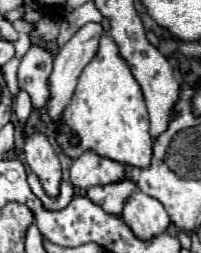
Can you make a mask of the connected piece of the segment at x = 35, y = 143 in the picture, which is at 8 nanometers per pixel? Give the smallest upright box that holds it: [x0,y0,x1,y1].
[24,132,62,196]

